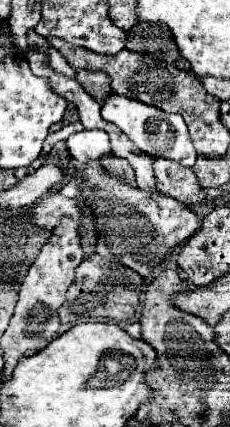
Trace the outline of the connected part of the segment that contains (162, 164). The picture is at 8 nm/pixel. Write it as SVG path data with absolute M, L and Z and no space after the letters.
M156 159L154 175L158 179L160 193L174 197L186 205L200 203L204 199L204 191L196 181L192 169L182 167L180 163L172 163L170 159Z

